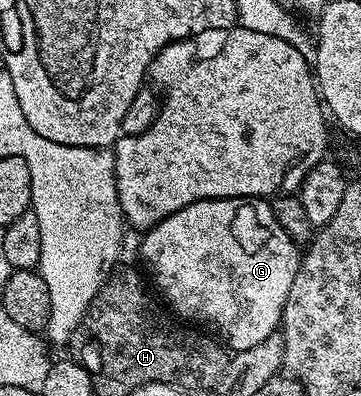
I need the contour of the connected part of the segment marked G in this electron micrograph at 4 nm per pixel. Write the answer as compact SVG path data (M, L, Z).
M216 197L213 201L196 201L167 215L152 229L144 230L142 237L145 238L141 241L141 257L153 272L152 284L155 289L157 284L156 292L165 296L164 304L178 318L186 317L181 319L202 326L214 325L220 340L233 353L247 351L247 347L255 347L255 343L263 343L267 335L278 332L281 312L287 303L291 283L295 283L303 253L298 242L293 241L291 235L283 231L279 219L275 219L268 200Z

